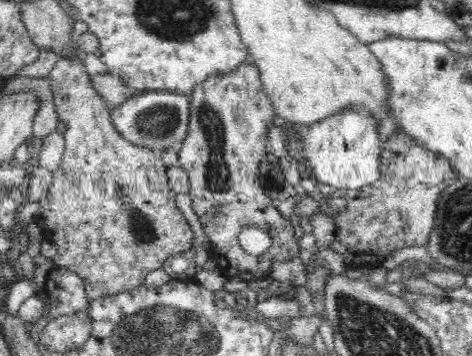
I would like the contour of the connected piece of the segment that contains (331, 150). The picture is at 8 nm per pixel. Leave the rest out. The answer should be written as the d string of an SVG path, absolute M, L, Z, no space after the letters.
M366 111L342 112L305 130L302 152L319 186L328 184L342 190L360 190L379 179L382 144L378 142L374 118Z

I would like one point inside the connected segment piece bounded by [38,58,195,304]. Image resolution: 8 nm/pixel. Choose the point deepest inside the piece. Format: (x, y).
(111, 213)

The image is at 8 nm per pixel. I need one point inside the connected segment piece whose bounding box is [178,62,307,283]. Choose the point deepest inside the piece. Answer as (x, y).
(233, 112)

